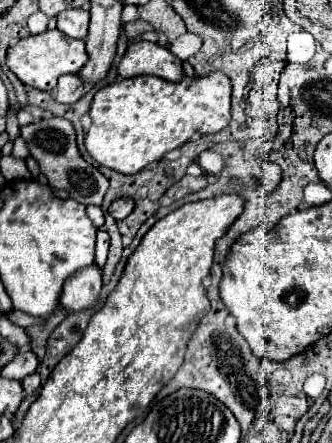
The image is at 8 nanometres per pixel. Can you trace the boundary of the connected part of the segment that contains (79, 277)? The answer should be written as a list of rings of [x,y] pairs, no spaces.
[[[89,265],[75,273],[67,285],[63,285],[63,293],[59,297],[59,305],[65,311],[85,311],[95,305],[101,291],[101,269],[95,265]]]

